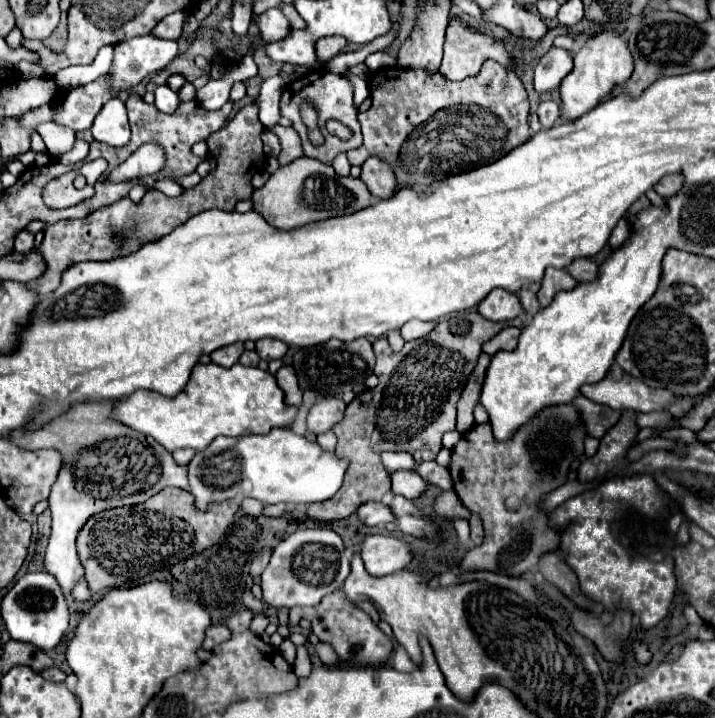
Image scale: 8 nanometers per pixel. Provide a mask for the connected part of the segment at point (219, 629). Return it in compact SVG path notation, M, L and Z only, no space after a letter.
M222 624L210 626L210 628L206 630L206 638L204 638L204 642L202 642L202 648L204 648L204 650L212 650L214 644L226 642L228 638L230 638L230 630L228 630L226 626L222 626Z

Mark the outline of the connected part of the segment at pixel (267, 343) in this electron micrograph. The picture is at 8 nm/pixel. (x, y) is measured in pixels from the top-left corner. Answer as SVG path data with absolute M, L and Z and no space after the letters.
M260 338L256 342L256 352L266 362L276 360L276 358L282 358L286 354L286 350L288 350L288 346L282 340L276 340L276 338Z

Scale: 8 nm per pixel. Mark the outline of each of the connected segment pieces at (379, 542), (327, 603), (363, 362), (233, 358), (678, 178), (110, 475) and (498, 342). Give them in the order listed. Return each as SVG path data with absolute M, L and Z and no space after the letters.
M368 536L362 542L360 556L366 570L372 576L386 576L398 570L404 570L414 558L412 546L396 536Z
M332 592L332 596L324 596L324 600L316 606L316 614L312 618L312 632L322 640L332 644L336 654L346 664L384 664L392 654L392 640L372 622L372 618L354 606L344 592Z
M332 338L324 344L298 350L294 354L292 366L304 390L316 390L320 396L342 398L344 392L354 390L358 384L362 384L372 374L374 350L372 350L370 340L366 338L358 338L354 342L342 342L342 340Z
M236 342L236 344L232 344L232 346L218 348L216 352L210 354L210 358L212 358L214 364L224 366L224 368L230 368L230 366L234 366L234 364L238 362L238 358L242 356L242 352L244 352L244 344L242 344L242 342Z
M668 174L658 184L654 184L654 190L662 198L670 198L680 190L680 186L682 186L682 174Z
M76 402L66 414L46 422L40 428L16 428L8 440L24 450L54 448L62 456L62 468L50 492L52 534L46 550L46 570L58 580L68 600L74 584L84 576L76 554L76 536L80 528L96 514L118 506L136 506L158 494L166 486L188 490L188 468L174 462L172 454L156 440L124 424L110 422L110 402Z
M504 328L484 344L482 352L494 356L500 350L514 350L518 346L518 336L520 336L520 328Z

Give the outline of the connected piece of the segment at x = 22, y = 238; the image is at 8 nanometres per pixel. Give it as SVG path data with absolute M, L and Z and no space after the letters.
M22 230L22 232L16 236L14 250L16 250L16 252L30 252L32 246L34 246L34 234L28 232L28 230Z

